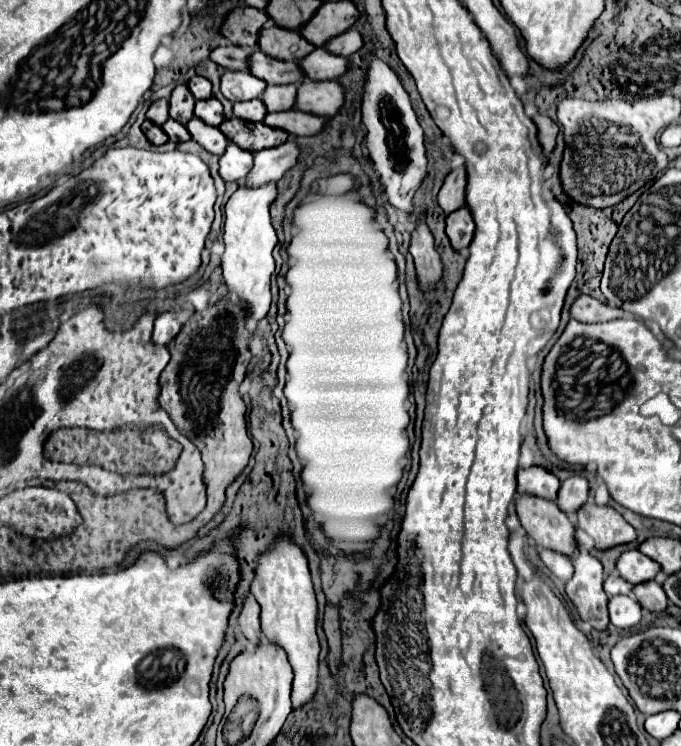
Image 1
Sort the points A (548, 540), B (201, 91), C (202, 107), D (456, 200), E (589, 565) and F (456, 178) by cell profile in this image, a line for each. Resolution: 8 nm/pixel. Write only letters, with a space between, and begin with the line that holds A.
A
B
C
D F
E

